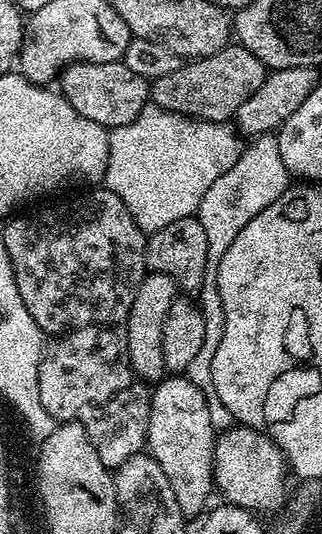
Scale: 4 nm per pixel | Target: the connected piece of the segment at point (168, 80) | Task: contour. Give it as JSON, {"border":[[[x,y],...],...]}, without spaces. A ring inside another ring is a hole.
{"border":[[[230,43],[225,48],[206,58],[183,62],[178,70],[162,75],[151,82],[151,102],[164,110],[212,122],[231,120],[238,109],[252,97],[268,74],[267,66],[250,50],[239,43]]]}

